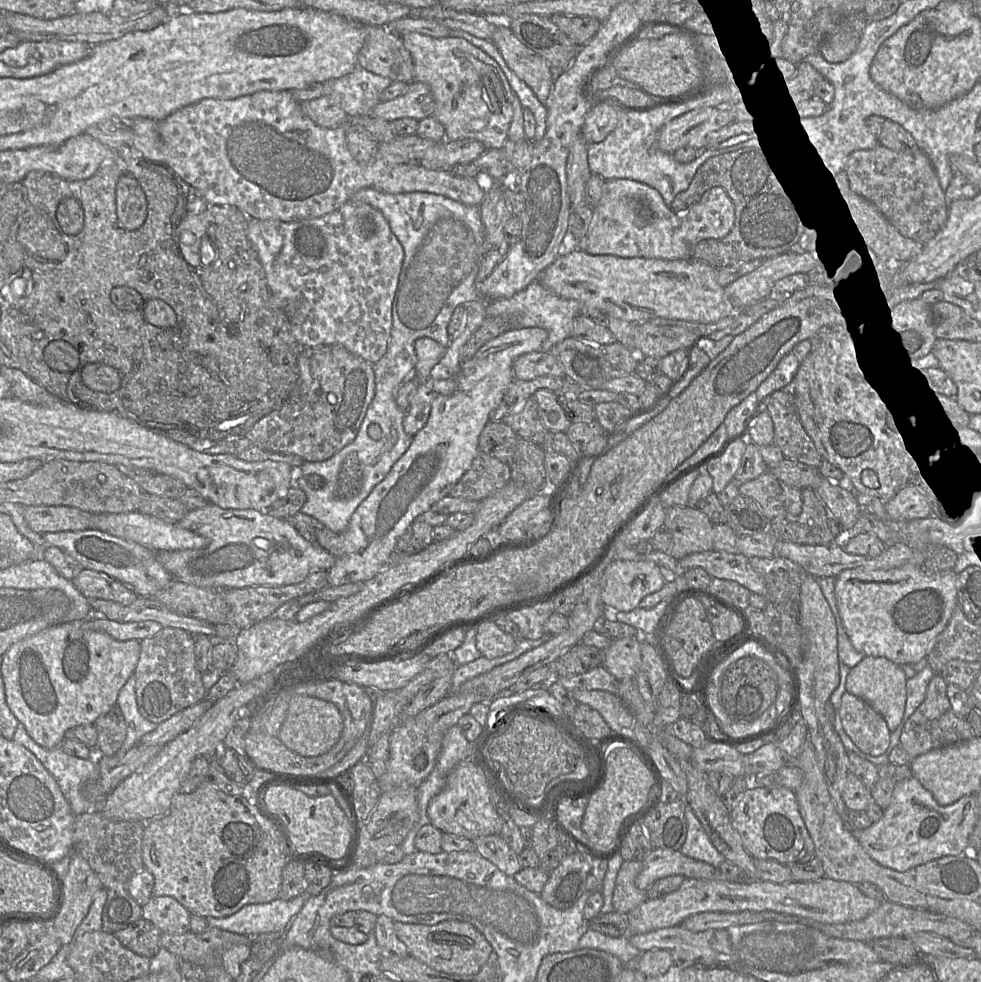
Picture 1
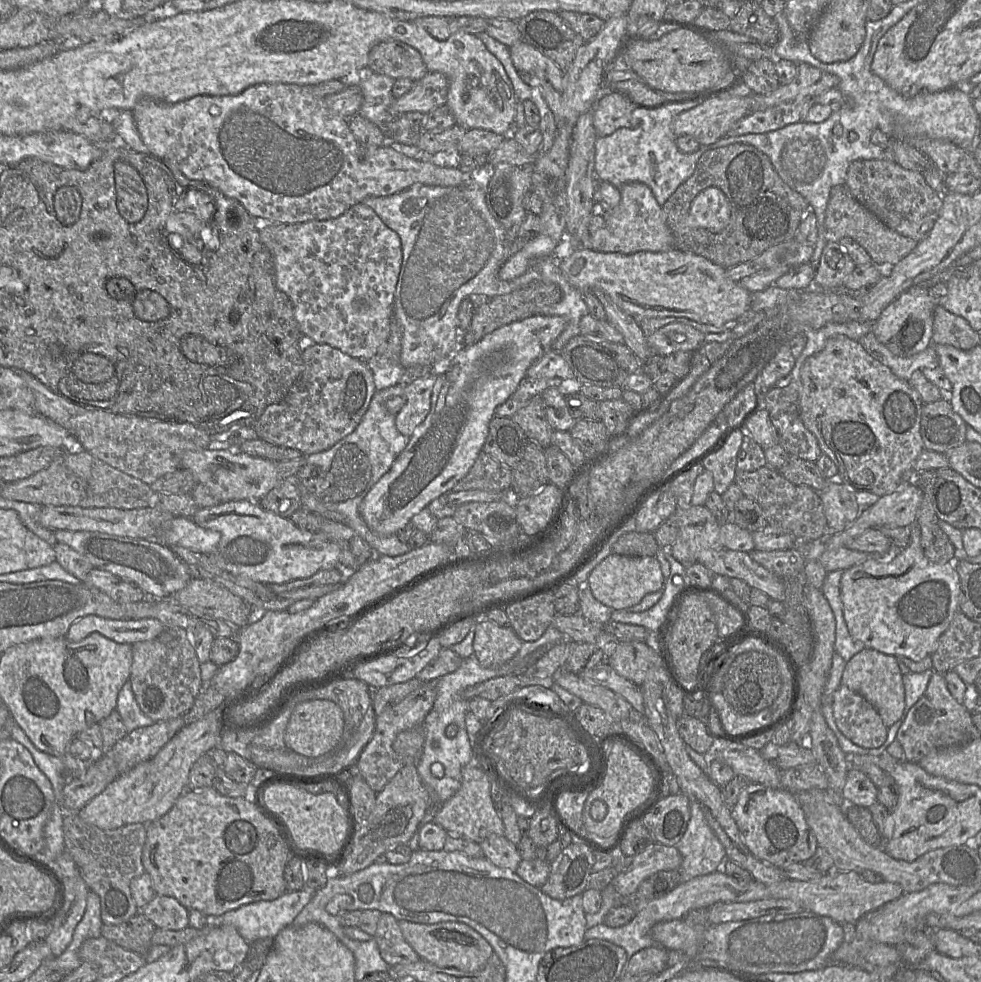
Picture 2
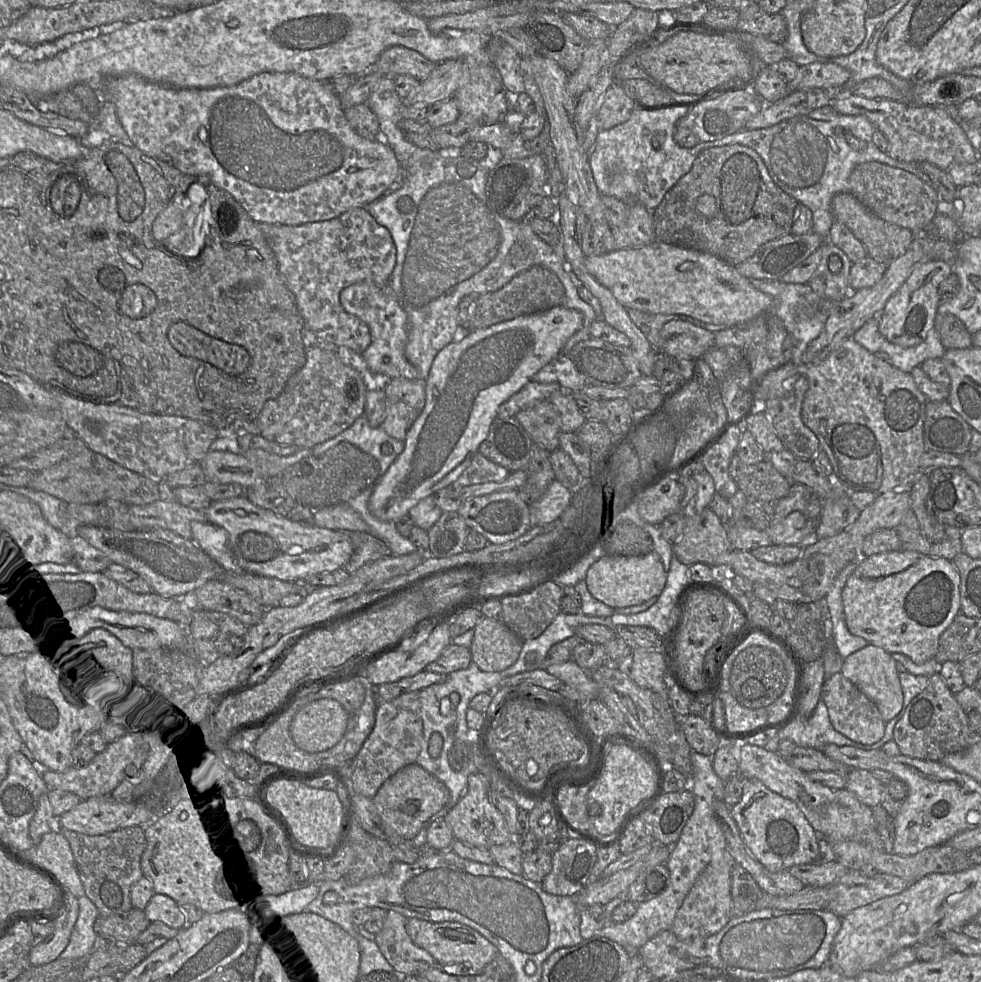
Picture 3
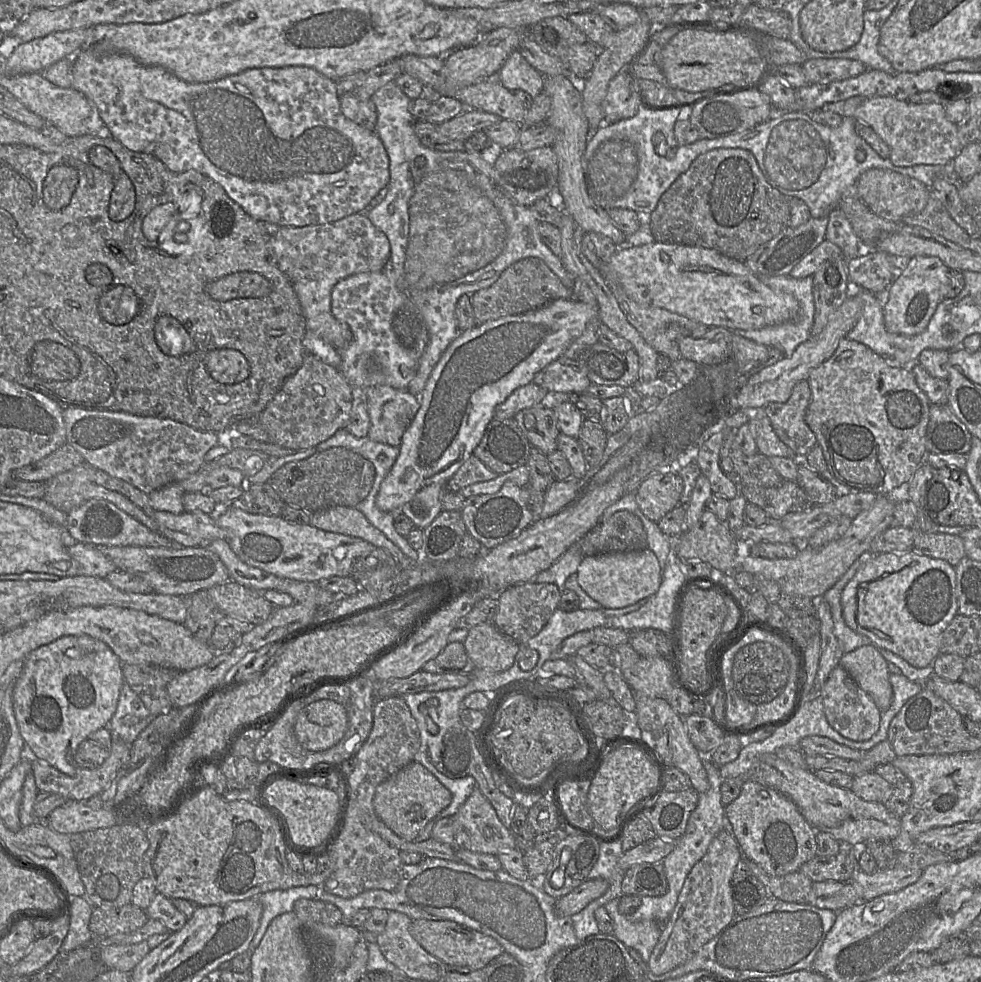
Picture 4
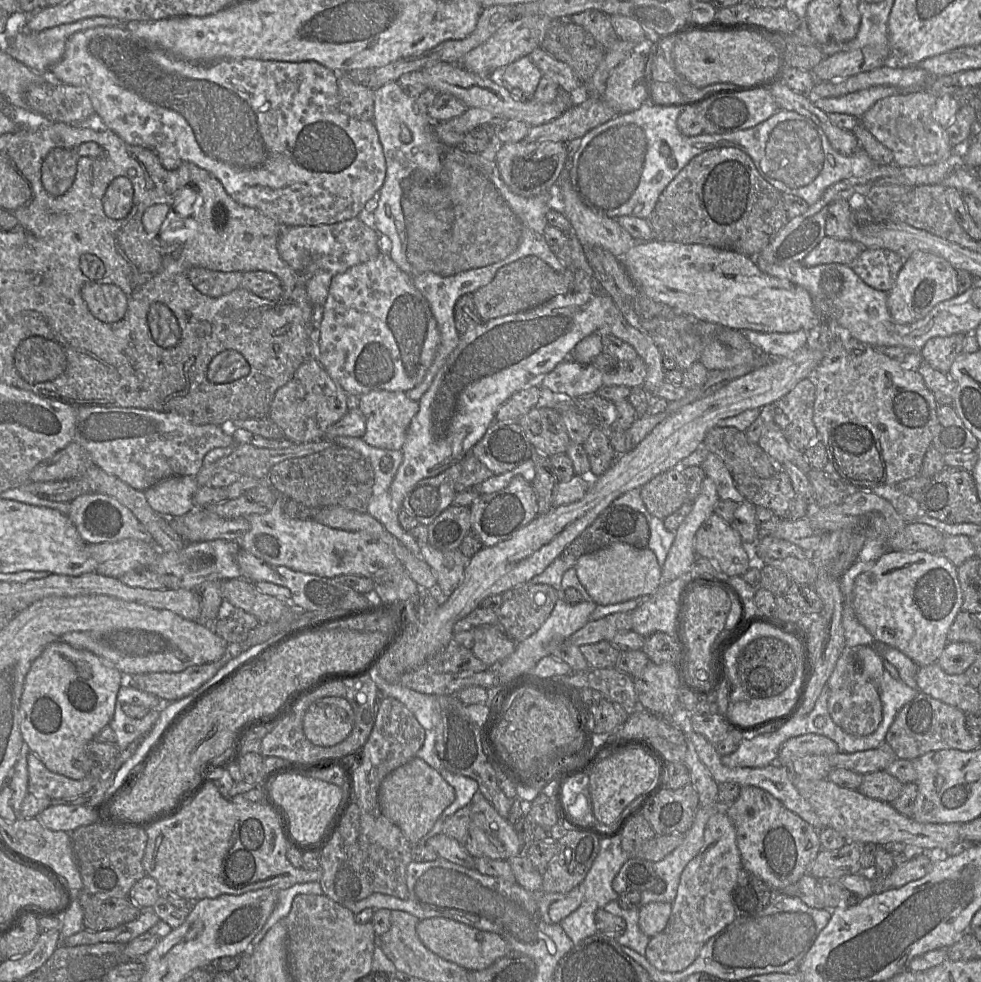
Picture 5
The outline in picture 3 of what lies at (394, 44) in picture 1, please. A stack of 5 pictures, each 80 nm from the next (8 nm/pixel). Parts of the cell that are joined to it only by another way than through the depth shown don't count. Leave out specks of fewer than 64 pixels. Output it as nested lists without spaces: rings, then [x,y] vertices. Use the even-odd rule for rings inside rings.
[[[396,45],[384,50],[371,69],[383,76],[410,75],[421,82],[436,66],[417,51]]]

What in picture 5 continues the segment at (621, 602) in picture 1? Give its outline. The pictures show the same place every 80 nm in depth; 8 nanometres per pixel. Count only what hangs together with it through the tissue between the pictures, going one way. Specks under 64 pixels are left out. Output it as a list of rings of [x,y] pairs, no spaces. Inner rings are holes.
[[[615,542],[592,553],[582,555],[575,564],[579,581],[592,601],[600,605],[625,602],[642,595],[652,595],[658,589],[661,567],[650,549],[636,548]]]

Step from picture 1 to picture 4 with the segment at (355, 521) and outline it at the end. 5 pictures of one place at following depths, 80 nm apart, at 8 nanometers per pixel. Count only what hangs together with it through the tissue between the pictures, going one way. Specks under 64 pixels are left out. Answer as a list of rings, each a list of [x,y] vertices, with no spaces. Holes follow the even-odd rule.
[[[557,299],[539,309],[490,320],[460,332],[442,354],[426,382],[420,395],[420,408],[402,436],[399,456],[380,485],[377,507],[384,512],[396,513],[423,487],[448,482],[473,455],[487,426],[494,419],[495,408],[515,390],[531,383],[539,371],[563,356],[594,318],[598,318],[598,306],[578,300]]]

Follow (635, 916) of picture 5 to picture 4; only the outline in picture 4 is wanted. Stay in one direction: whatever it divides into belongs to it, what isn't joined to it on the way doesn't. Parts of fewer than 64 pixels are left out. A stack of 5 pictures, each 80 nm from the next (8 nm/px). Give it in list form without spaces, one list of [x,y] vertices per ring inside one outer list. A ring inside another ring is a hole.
[[[619,898],[605,904],[605,910],[614,922],[613,935],[628,949],[636,950],[647,964],[665,922],[630,921],[618,910]]]

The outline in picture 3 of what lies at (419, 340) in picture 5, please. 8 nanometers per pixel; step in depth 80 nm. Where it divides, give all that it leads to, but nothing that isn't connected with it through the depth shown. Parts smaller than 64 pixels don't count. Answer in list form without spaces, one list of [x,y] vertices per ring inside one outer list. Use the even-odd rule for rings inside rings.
[[[365,281],[354,283],[345,287],[340,292],[339,301],[345,312],[356,316],[370,330],[371,343],[361,355],[371,372],[385,374],[391,379],[418,379],[417,369],[405,356],[409,333],[407,315],[390,285],[379,287]]]

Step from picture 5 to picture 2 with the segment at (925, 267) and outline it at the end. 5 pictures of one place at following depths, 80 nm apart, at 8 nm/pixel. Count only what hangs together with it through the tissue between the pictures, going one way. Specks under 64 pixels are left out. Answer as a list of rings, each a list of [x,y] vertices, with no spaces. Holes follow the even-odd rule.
[[[912,285],[892,301],[873,324],[873,332],[879,342],[884,344],[894,355],[907,358],[928,348],[932,343],[933,317],[935,301],[929,295],[929,288]]]

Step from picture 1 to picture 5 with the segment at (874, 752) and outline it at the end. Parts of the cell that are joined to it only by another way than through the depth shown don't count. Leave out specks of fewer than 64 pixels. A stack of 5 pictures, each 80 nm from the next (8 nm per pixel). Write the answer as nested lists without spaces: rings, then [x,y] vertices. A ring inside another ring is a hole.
[[[845,648],[828,680],[828,713],[844,732],[867,736],[876,731],[882,721],[882,704],[878,688],[858,669],[854,649]]]

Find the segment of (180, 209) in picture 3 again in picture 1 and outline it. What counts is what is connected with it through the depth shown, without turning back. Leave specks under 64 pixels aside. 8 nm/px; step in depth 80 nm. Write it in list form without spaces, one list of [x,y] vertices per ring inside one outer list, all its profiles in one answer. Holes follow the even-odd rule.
[[[194,189],[189,190],[187,196],[187,215],[176,229],[176,238],[183,257],[189,263],[201,264],[202,246],[209,243],[209,226],[211,225],[210,211],[208,206],[215,205],[209,203]]]

